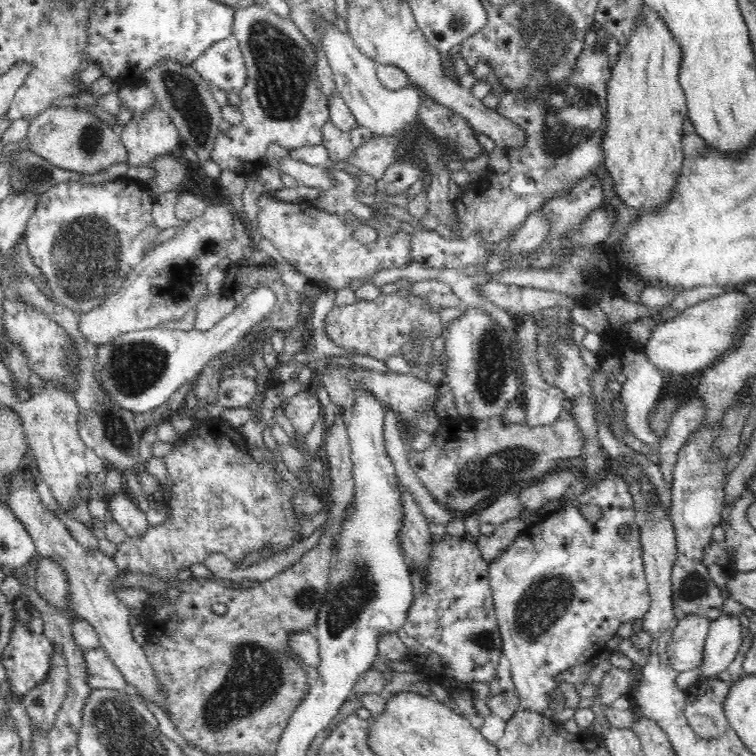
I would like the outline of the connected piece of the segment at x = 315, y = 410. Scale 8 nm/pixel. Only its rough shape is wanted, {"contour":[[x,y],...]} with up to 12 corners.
{"contour":[[304,388],[284,408],[303,441],[323,415],[314,391]]}

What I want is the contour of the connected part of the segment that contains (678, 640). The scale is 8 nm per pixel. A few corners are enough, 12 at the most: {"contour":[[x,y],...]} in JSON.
{"contour":[[678,620],[667,647],[676,672],[702,664],[710,623]]}

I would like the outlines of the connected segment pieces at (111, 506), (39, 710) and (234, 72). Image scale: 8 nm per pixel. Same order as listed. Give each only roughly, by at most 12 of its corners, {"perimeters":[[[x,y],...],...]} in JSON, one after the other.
{"perimeters":[[[126,490],[106,501],[127,536],[143,536],[149,524]],[[54,646],[46,680],[20,697],[31,726],[48,733],[69,685]],[[233,34],[192,65],[212,87],[239,94],[246,63]]]}

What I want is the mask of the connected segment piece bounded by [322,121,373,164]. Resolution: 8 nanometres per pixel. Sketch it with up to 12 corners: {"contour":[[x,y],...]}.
{"contour":[[331,121],[322,126],[322,144],[329,161],[348,160],[372,132],[358,126],[353,132]]}

